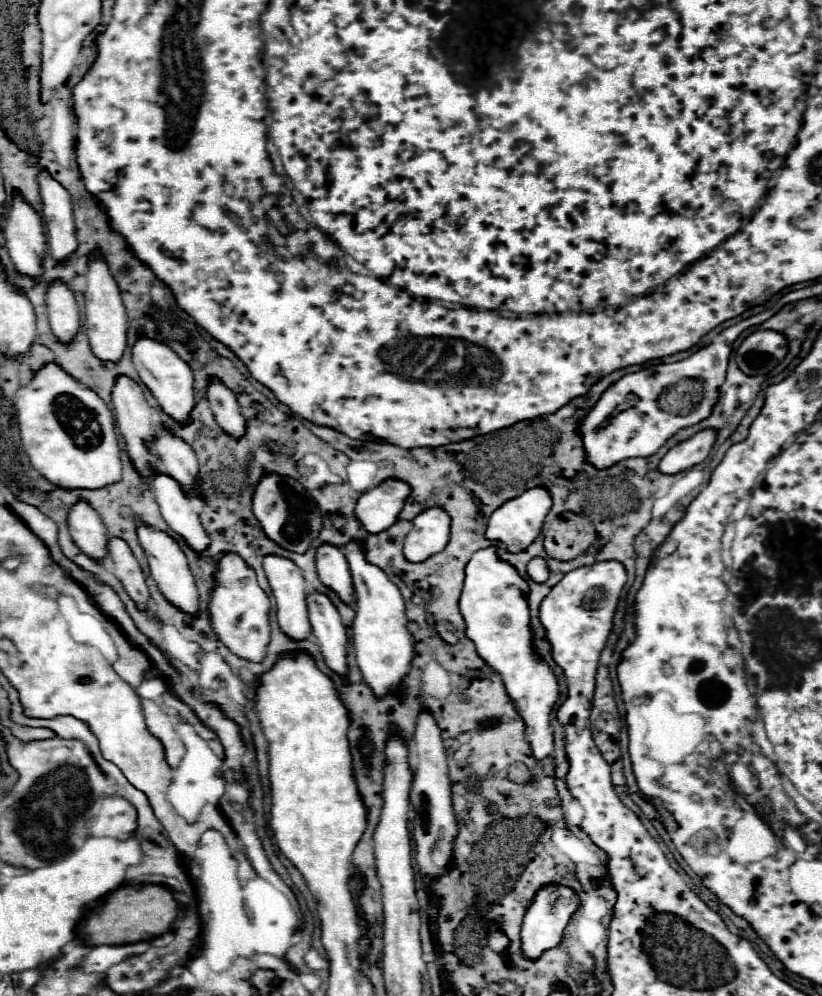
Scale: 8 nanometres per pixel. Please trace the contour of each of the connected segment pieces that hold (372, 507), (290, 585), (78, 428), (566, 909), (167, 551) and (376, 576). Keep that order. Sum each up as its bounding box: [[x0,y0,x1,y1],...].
[[355,479,411,533],[263,555,311,639],[15,363,121,489],[521,883,579,959],[137,527,199,615],[343,539,413,695]]

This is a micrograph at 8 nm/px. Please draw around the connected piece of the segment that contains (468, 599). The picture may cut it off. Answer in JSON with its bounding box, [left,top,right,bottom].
[461,547,559,759]

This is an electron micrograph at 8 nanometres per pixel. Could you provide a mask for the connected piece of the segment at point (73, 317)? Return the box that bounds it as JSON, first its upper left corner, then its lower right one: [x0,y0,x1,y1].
[45,279,81,343]

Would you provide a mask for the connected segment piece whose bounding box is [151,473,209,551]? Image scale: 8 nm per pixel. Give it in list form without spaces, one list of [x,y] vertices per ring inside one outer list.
[[[157,473],[151,479],[151,487],[167,525],[175,533],[179,533],[195,551],[205,549],[209,545],[209,535],[203,531],[199,511],[195,509],[193,501],[185,495],[181,485],[173,477]]]

